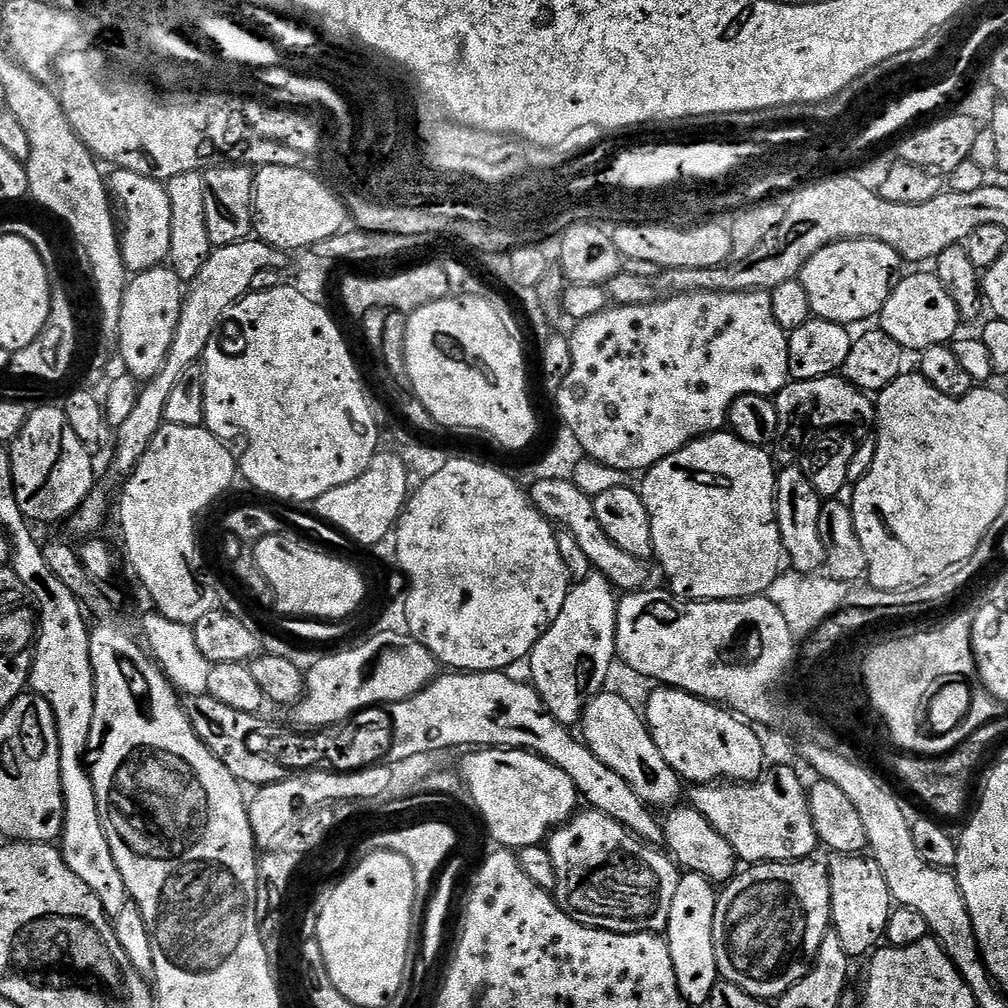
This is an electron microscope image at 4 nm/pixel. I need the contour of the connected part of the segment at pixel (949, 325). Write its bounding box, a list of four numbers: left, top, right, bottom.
[878,270,962,354]

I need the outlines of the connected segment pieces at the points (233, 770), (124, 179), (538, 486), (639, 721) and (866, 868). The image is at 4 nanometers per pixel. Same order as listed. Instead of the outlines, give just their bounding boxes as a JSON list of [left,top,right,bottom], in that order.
[[182,693,289,788],[106,169,170,273],[530,479,648,593],[578,690,682,810],[827,854,894,957]]

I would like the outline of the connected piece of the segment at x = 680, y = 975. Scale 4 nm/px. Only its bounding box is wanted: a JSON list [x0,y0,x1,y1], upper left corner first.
[666,872,721,1005]

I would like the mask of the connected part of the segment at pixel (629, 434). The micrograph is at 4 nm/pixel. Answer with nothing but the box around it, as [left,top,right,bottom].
[555,292,790,474]

